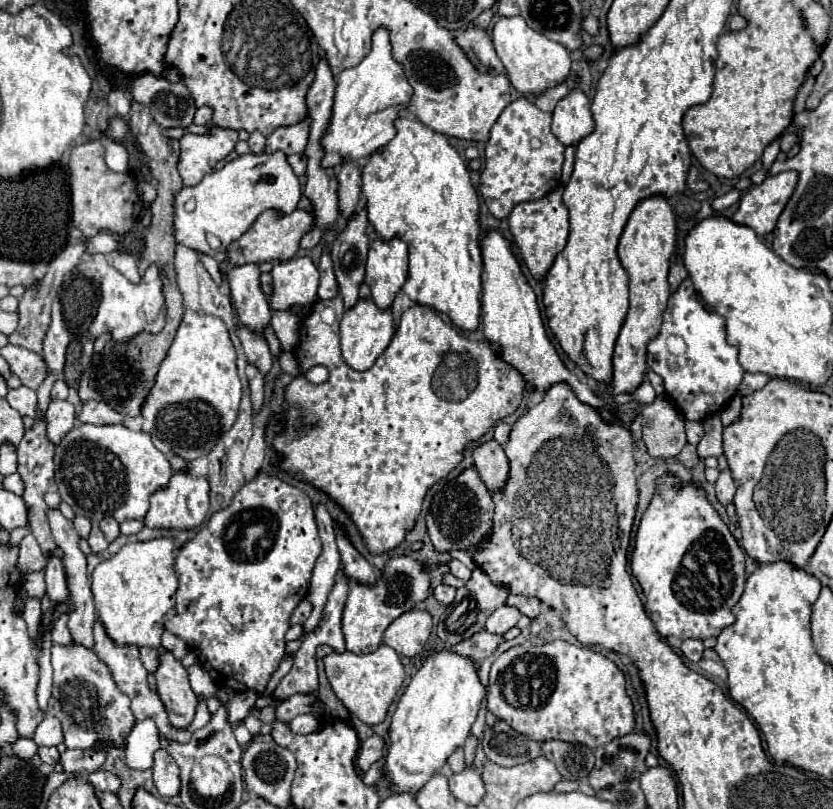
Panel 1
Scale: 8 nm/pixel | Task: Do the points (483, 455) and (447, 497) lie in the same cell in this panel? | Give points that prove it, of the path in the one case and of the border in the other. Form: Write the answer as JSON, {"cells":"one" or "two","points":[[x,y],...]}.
{"cells":"two","points":[[474,468],[478,471],[478,474],[480,475],[482,482],[484,482],[486,488],[488,488],[488,490],[491,493]]}

